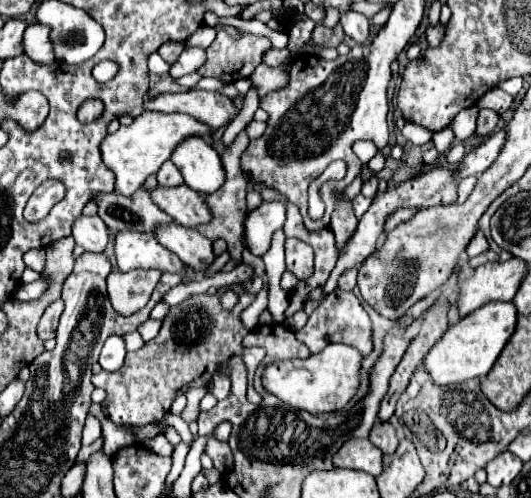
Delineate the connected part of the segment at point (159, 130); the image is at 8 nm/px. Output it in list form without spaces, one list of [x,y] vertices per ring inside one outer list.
[[[143,112],[141,116],[137,116],[133,120],[131,126],[121,126],[115,134],[109,134],[101,144],[101,152],[103,152],[105,164],[115,172],[115,190],[125,196],[131,196],[139,188],[143,188],[145,180],[151,174],[157,174],[161,164],[171,158],[175,146],[179,146],[183,140],[187,140],[191,136],[207,138],[211,134],[213,134],[213,130],[207,124],[195,120],[187,114]]]

